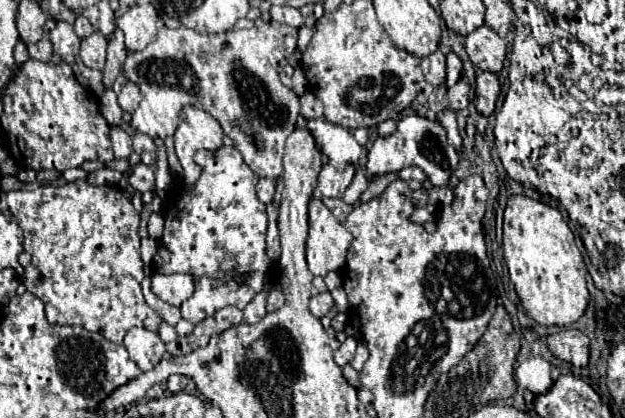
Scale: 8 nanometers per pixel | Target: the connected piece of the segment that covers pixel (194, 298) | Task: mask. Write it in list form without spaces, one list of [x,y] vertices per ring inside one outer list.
[[[197,285],[195,291],[193,291],[193,295],[191,295],[191,299],[187,299],[181,305],[183,319],[193,321],[193,323],[203,321],[205,317],[213,315],[215,311],[217,311],[217,307],[215,307],[213,285]]]

